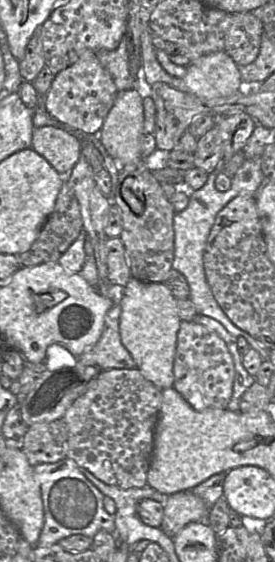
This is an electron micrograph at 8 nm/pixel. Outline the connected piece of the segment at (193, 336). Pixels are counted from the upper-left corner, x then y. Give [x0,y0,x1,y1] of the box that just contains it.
[173,321,234,410]

